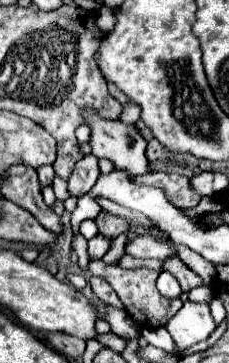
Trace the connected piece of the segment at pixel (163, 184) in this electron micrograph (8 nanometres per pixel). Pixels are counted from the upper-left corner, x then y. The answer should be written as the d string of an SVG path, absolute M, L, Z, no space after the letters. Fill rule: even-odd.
M147 173L141 177L135 177L135 181L139 181L141 185L163 189L169 203L173 203L179 209L193 209L201 201L199 193L191 189L189 179L177 173Z

